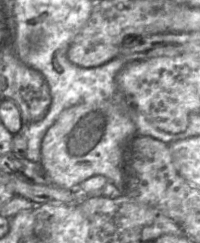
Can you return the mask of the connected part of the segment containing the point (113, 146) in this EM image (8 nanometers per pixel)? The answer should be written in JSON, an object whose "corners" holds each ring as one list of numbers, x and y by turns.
{"corners":[[81,102,63,110,47,130,41,144,40,164,49,175,53,186,76,189,88,178,103,175,123,192,129,144,136,133,134,122,114,102]]}

